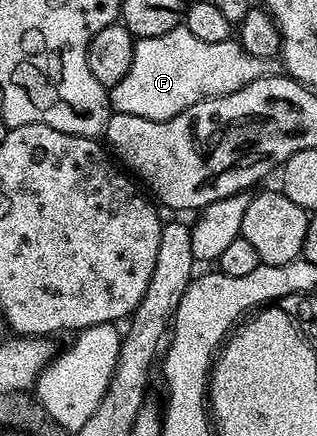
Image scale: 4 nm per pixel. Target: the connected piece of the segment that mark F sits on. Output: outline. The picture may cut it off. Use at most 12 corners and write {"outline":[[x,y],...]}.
{"outline":[[184,24],[136,41],[117,113],[169,121],[279,74],[239,40]]}

